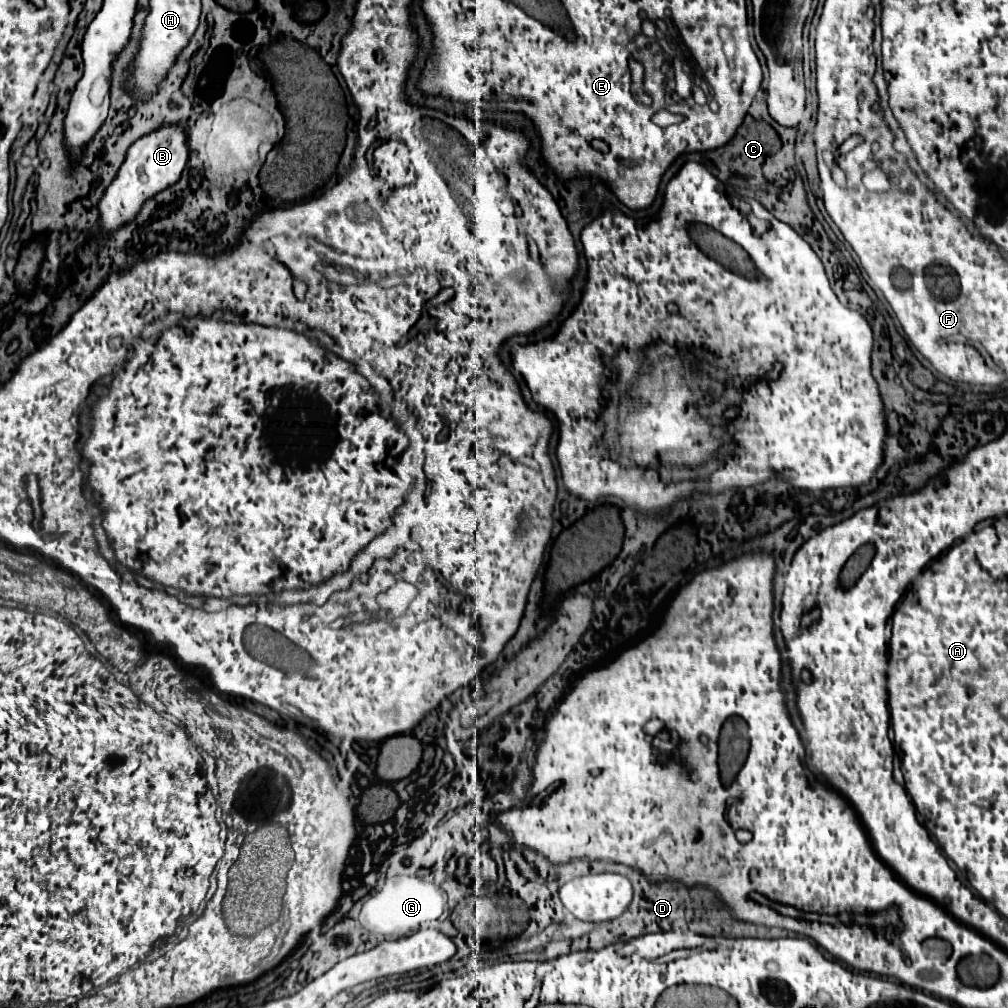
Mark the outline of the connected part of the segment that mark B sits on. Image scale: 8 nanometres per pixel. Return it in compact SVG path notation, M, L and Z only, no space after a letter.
M160 125L146 137L140 137L126 155L126 161L122 163L118 177L112 181L112 185L106 189L102 201L100 201L100 227L110 233L114 229L124 227L130 223L138 211L142 209L144 201L154 197L158 191L174 185L188 161L188 141L186 141L186 127L184 125Z

